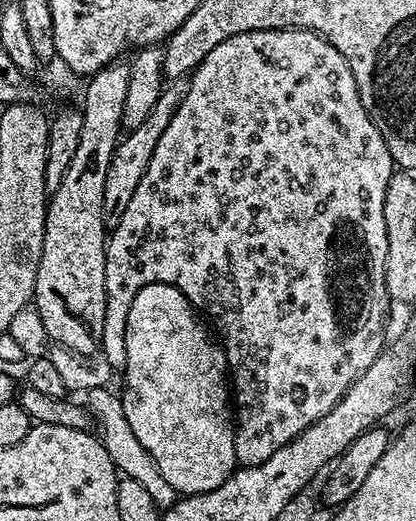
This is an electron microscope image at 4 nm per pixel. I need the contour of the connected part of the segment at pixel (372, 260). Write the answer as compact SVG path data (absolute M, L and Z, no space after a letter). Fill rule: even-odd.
M265 29L232 35L232 39L224 39L220 47L212 47L212 51L208 51L206 58L198 64L188 80L190 90L184 95L180 107L176 107L172 123L168 123L164 135L160 135L160 143L156 143L156 151L152 151L152 159L148 163L148 171L144 171L144 179L140 179L140 187L136 187L136 195L132 195L128 211L124 211L120 223L109 234L106 243L106 310L100 353L101 356L106 356L105 364L111 370L125 370L124 335L128 323L128 307L132 299L136 299L136 291L152 283L176 286L190 300L195 310L205 314L208 321L210 316L209 324L216 333L218 328L217 336L222 348L226 350L226 364L232 378L232 405L236 410L234 460L242 467L259 465L270 458L277 449L298 437L314 421L321 419L320 411L316 411L316 407L320 407L322 375L326 375L326 363L320 365L320 355L326 355L326 349L332 351L336 347L348 347L348 343L356 339L356 345L362 347L362 331L384 329L380 324L380 317L388 317L388 235L384 223L384 199L396 166L384 135L380 135L368 111L364 111L356 79L346 65L344 55L340 55L340 51L336 51L336 47L332 47L332 43L325 41L318 33L311 33L308 29ZM348 317L360 319L348 323ZM336 333L360 335L356 335L356 339L344 339Z

